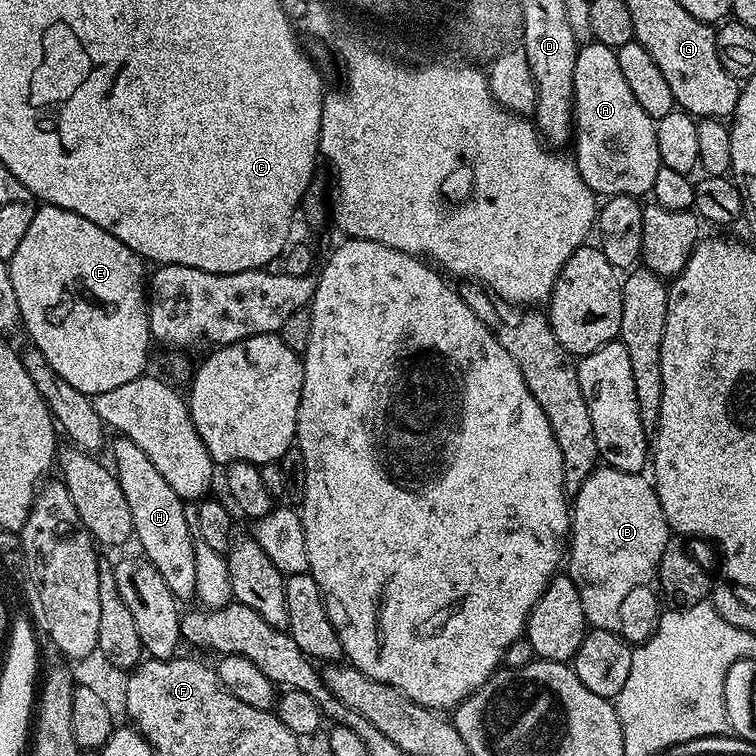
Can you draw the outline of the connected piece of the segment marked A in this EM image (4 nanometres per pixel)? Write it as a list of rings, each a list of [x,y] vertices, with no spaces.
[[[588,42],[577,51],[574,62],[572,102],[574,105],[574,145],[576,144],[574,163],[589,190],[595,192],[600,198],[647,197],[654,186],[654,177],[658,175],[658,170],[662,166],[656,141],[656,126],[646,114],[646,110],[638,106],[638,101],[634,98],[630,86],[626,86],[626,77],[622,75],[622,69],[618,66],[616,49],[605,44]]]

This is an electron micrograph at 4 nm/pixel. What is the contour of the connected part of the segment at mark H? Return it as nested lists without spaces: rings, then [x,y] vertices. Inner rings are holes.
[[[116,438],[110,444],[114,475],[126,494],[126,506],[130,506],[132,530],[135,539],[140,539],[139,551],[162,574],[166,586],[175,594],[177,601],[195,597],[195,539],[190,527],[190,516],[184,513],[185,501],[170,488],[170,485],[150,458],[132,440]]]

